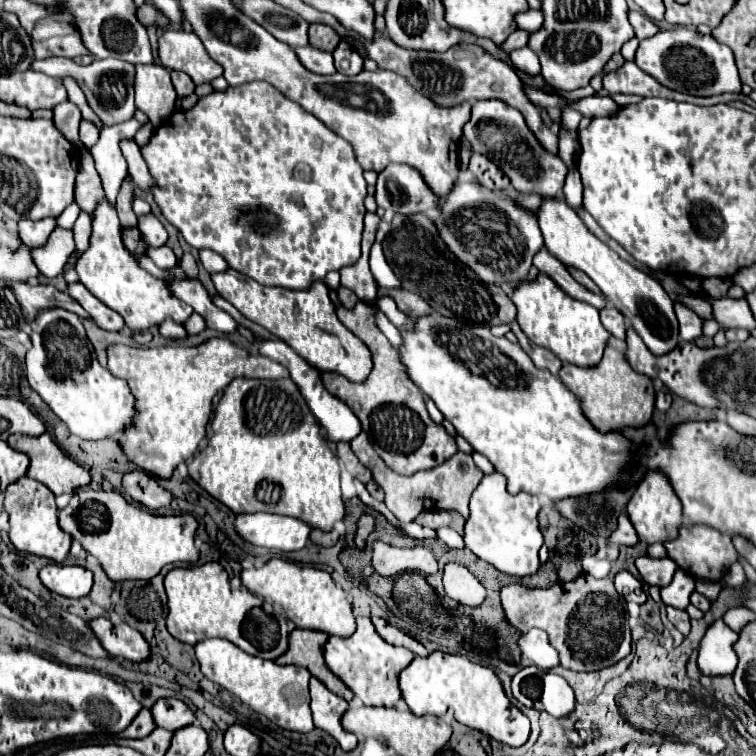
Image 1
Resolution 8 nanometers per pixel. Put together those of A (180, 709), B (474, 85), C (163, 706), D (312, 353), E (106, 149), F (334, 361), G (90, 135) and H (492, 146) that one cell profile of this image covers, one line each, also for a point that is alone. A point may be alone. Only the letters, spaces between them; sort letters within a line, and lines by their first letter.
A C
B
D F
E
G
H

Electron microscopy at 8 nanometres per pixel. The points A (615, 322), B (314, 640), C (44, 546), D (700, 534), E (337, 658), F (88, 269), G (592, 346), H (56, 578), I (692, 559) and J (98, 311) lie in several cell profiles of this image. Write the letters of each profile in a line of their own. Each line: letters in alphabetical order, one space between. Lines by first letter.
A
B
C
D I
E
F
G
H
J

